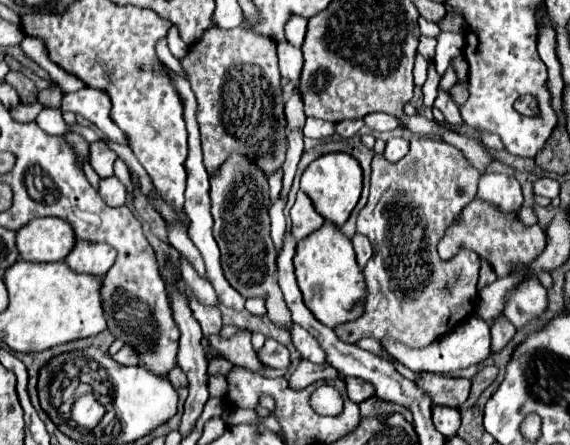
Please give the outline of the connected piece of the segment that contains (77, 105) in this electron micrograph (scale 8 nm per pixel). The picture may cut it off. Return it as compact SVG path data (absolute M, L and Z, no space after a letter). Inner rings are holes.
M86 86L74 94L66 94L62 98L60 110L82 114L90 122L94 122L110 140L128 146L128 138L124 138L122 130L118 130L118 126L110 118L112 102L108 102L108 94L104 94L102 90L92 90L90 86Z

